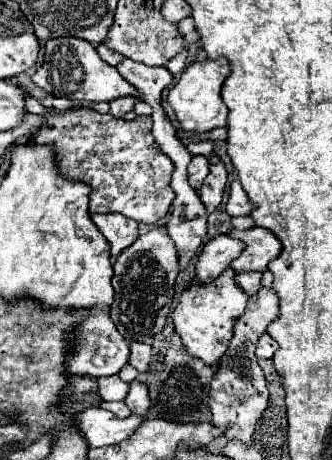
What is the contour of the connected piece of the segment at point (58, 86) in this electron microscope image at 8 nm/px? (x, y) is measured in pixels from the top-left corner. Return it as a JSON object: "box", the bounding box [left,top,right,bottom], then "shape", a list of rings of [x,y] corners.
{"box":[31,38,139,102],"shape":[[[55,38],[47,40],[47,52],[43,66],[31,76],[31,80],[45,92],[59,98],[77,98],[91,102],[111,102],[121,96],[133,96],[139,100],[139,92],[127,80],[121,78],[115,66],[103,62],[93,44],[79,38]]]}

